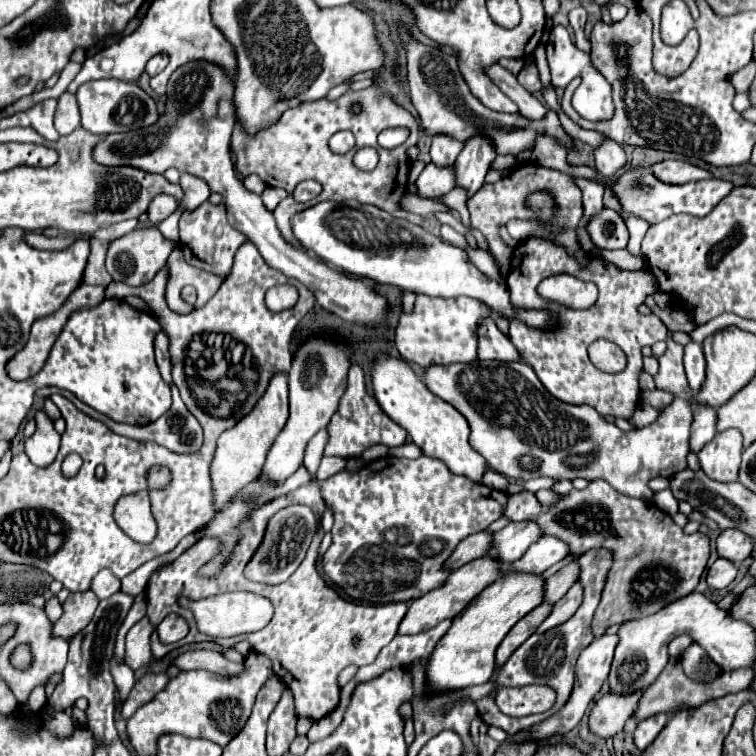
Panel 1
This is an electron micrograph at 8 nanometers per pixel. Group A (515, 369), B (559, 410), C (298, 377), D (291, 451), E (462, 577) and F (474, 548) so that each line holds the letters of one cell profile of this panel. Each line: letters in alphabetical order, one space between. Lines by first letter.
A B
C D
E
F

